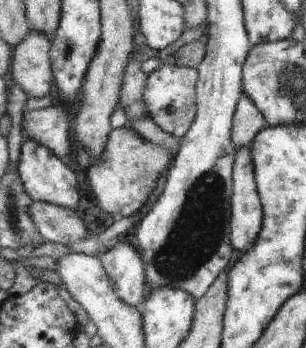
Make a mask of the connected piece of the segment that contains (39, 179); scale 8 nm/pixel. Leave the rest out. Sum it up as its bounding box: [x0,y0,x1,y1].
[18,139,82,209]

